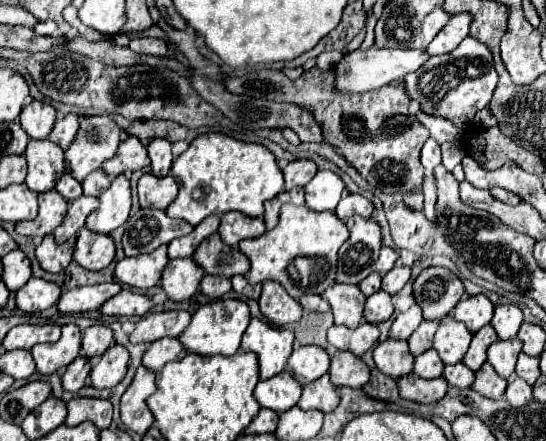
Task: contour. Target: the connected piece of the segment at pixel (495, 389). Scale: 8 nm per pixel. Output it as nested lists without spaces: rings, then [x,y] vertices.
[[[488,361],[482,365],[480,371],[476,371],[476,381],[472,385],[472,389],[476,389],[480,395],[488,399],[500,399],[506,387],[508,387],[508,381],[502,379]]]

